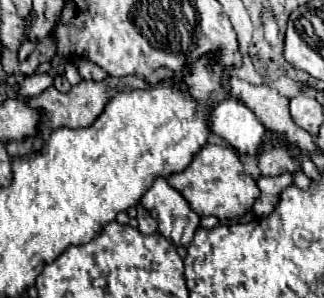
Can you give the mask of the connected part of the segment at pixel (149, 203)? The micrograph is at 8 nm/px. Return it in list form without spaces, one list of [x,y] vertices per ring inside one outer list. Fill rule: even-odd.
[[[155,179],[151,189],[141,197],[141,207],[149,211],[149,215],[159,223],[159,233],[169,239],[173,215],[189,217],[189,237],[193,227],[199,223],[199,217],[189,209],[187,201],[173,189],[165,179]]]

